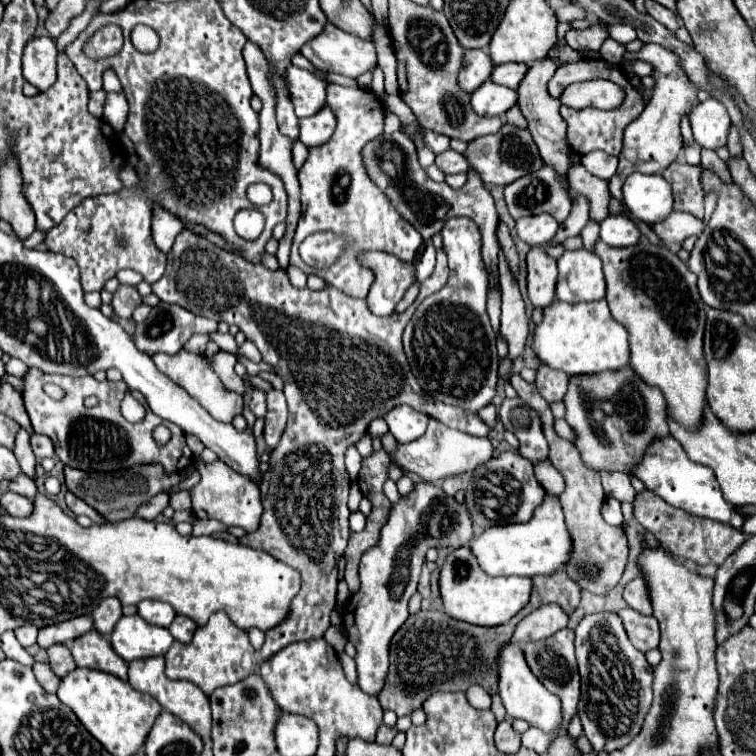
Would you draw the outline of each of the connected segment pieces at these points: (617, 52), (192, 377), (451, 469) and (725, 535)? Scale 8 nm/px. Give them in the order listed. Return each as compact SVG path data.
M606 40L604 44L602 44L602 48L600 48L600 56L604 58L604 60L610 60L610 62L620 62L622 60L622 56L624 56L624 46L622 44L618 44L618 42L614 42L614 40Z
M180 350L176 356L152 356L156 368L160 372L164 372L172 382L180 384L192 398L196 398L216 420L220 422L232 422L234 416L242 414L242 408L244 408L244 402L242 402L242 396L238 396L236 392L230 392L224 388L224 384L220 384L220 378L212 372L210 364L204 360L204 356L196 356L196 354L190 354L190 352L184 352Z
M430 418L428 430L424 436L410 444L398 444L398 452L394 456L394 462L404 468L406 472L418 474L426 482L436 482L444 480L448 476L458 476L472 472L476 466L488 462L492 458L492 444L488 438L476 438L458 430L452 430L438 420Z
M648 490L636 492L632 506L634 506L634 518L648 532L652 532L660 544L664 544L672 554L676 554L680 558L690 558L694 562L712 562L712 564L720 566L746 540L746 534L742 534L740 530L720 524L716 520L688 514L682 508L672 508L670 504L660 500L660 496L656 496Z

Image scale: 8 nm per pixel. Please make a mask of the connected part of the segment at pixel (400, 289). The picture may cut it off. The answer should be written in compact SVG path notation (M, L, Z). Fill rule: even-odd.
M362 252L364 266L372 268L376 280L366 296L368 308L376 316L390 316L404 296L406 288L416 282L414 262L402 262L384 252Z

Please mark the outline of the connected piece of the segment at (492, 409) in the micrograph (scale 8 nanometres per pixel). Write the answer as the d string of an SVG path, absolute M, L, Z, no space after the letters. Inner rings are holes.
M490 402L490 404L488 404L488 406L484 406L484 408L482 408L482 410L480 410L478 414L480 415L482 420L486 422L486 424L490 424L490 430L492 430L492 428L494 428L494 424L496 424L497 422L498 413L496 406L494 406L494 404Z

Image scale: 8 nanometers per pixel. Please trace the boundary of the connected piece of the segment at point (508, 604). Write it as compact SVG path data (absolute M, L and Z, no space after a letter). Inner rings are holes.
M462 546L446 556L440 574L440 594L444 612L456 620L464 620L476 626L498 626L508 622L518 610L522 610L532 592L532 580L522 576L488 576L476 562L472 550Z

